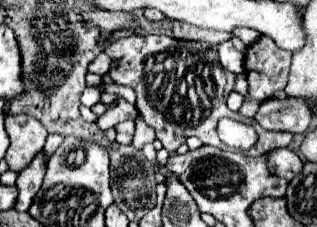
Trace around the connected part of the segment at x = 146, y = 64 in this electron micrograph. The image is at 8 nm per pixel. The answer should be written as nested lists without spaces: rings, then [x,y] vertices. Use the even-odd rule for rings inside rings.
[[[132,35],[132,37],[124,37],[118,39],[114,43],[110,43],[106,47],[106,53],[112,59],[120,59],[120,63],[110,71],[110,77],[114,79],[116,85],[130,85],[134,87],[138,99],[136,99],[136,109],[142,115],[142,119],[156,129],[156,137],[162,141],[162,147],[168,153],[174,153],[186,137],[194,135],[198,137],[202,143],[208,143],[212,147],[226,147],[216,133],[216,123],[222,117],[230,117],[236,121],[246,123],[238,113],[230,111],[226,107],[226,97],[232,91],[232,79],[218,63],[216,57],[216,47],[208,45],[208,43],[200,43],[200,41],[180,41],[168,35]]]

